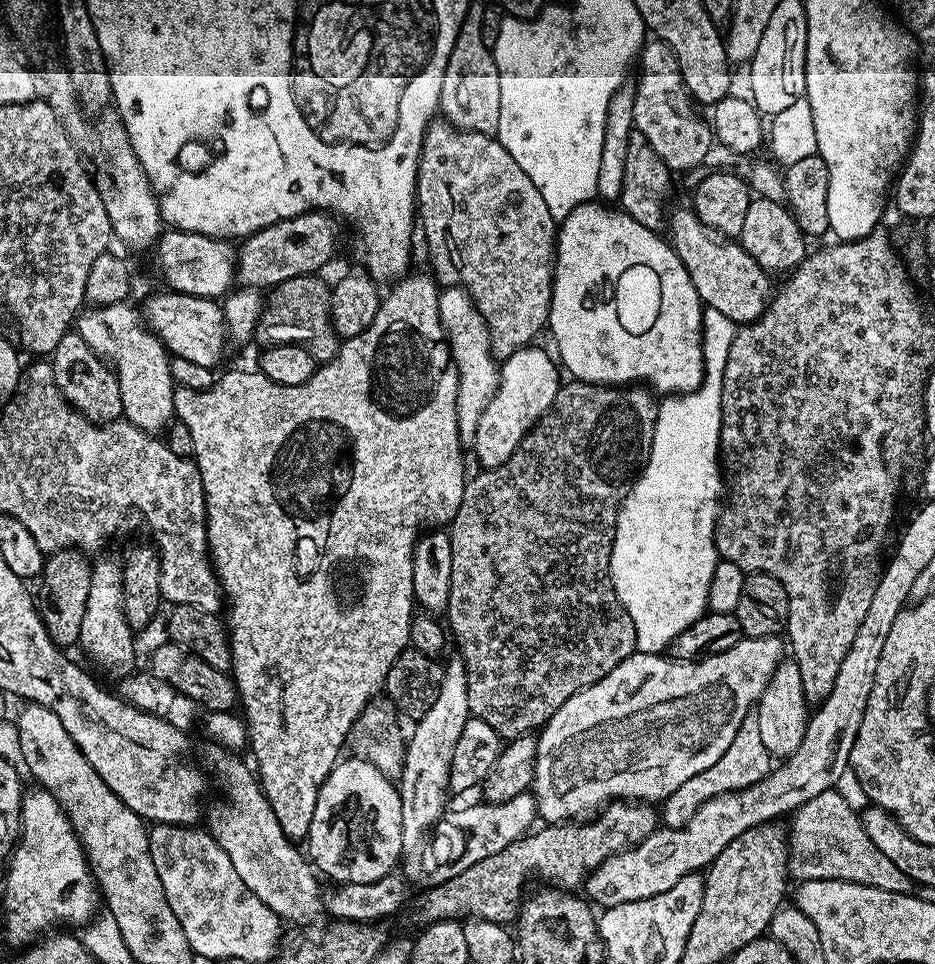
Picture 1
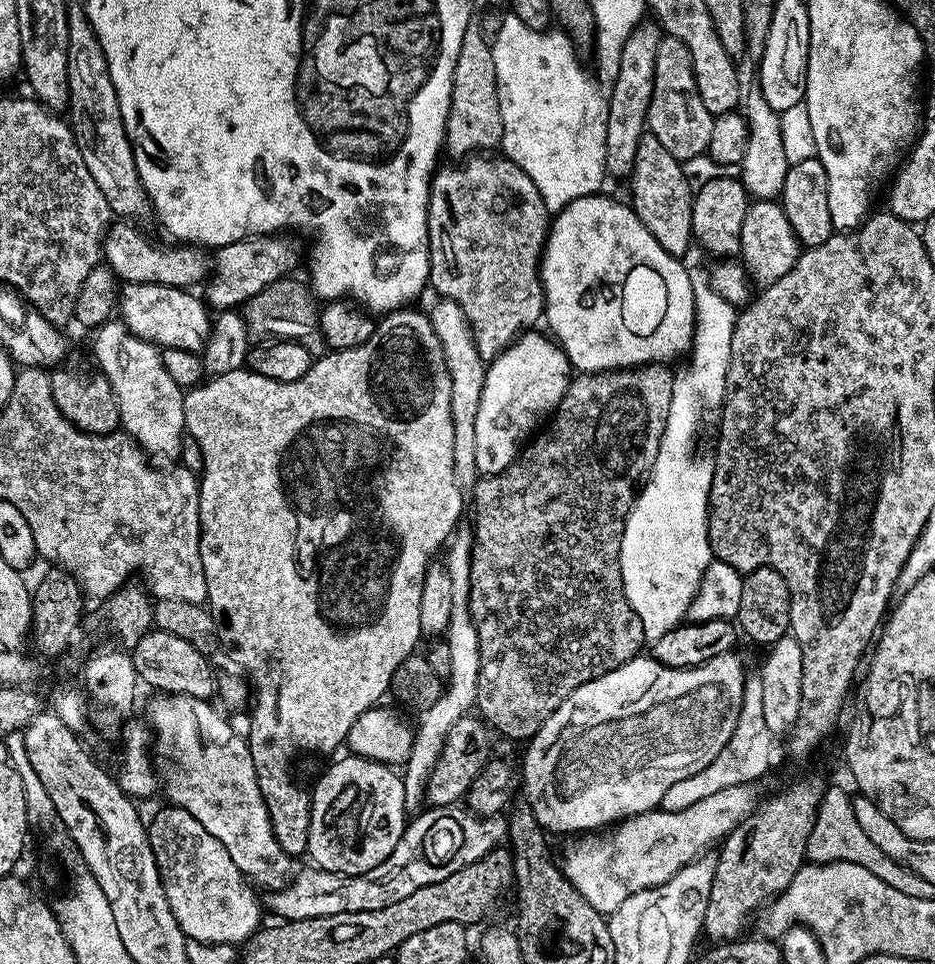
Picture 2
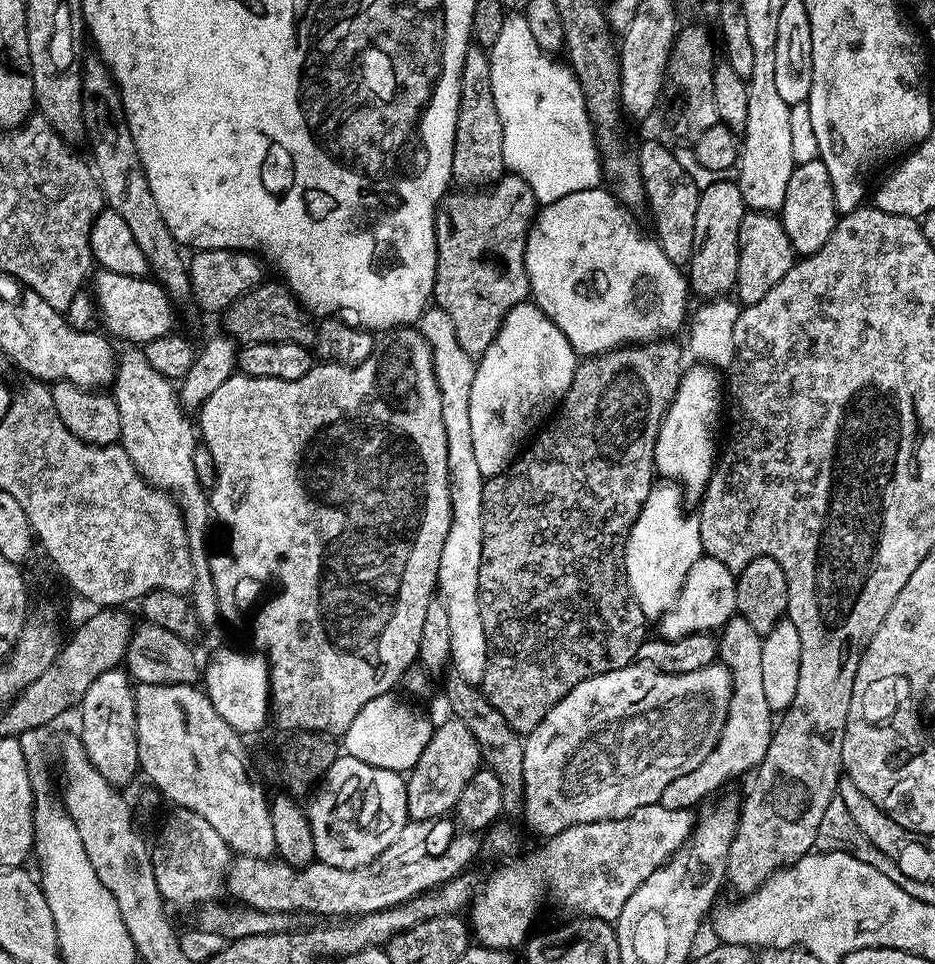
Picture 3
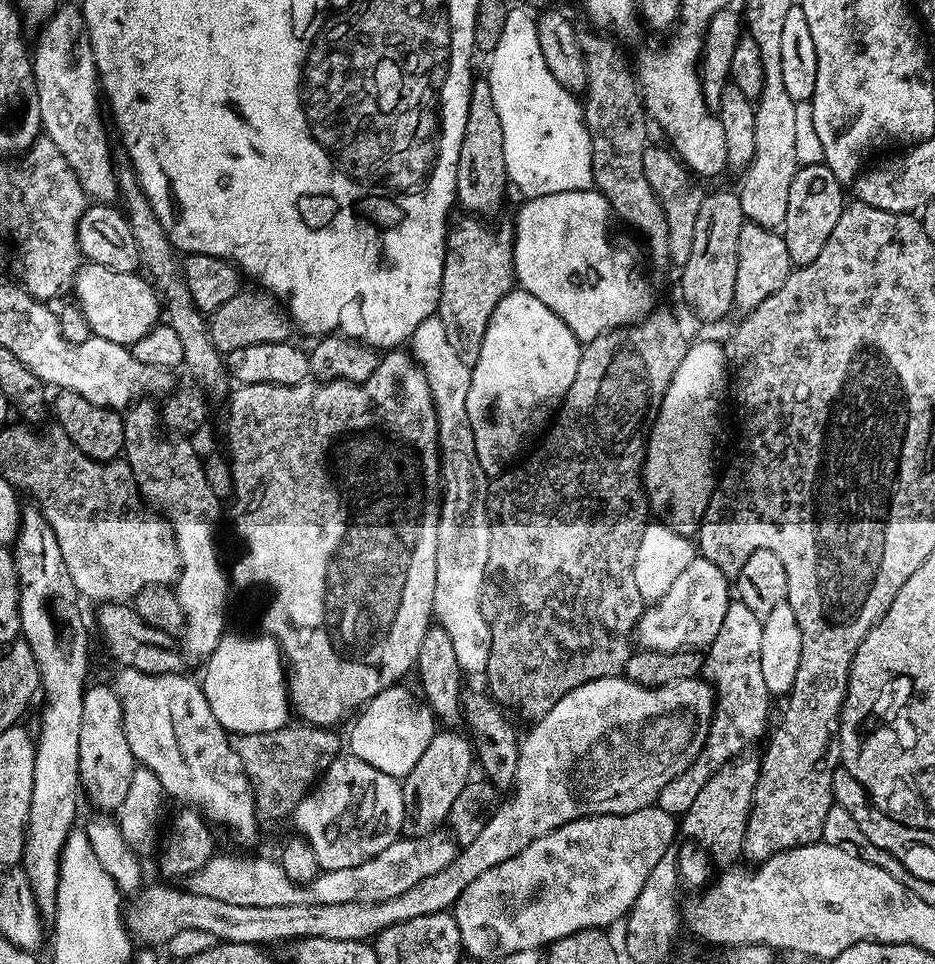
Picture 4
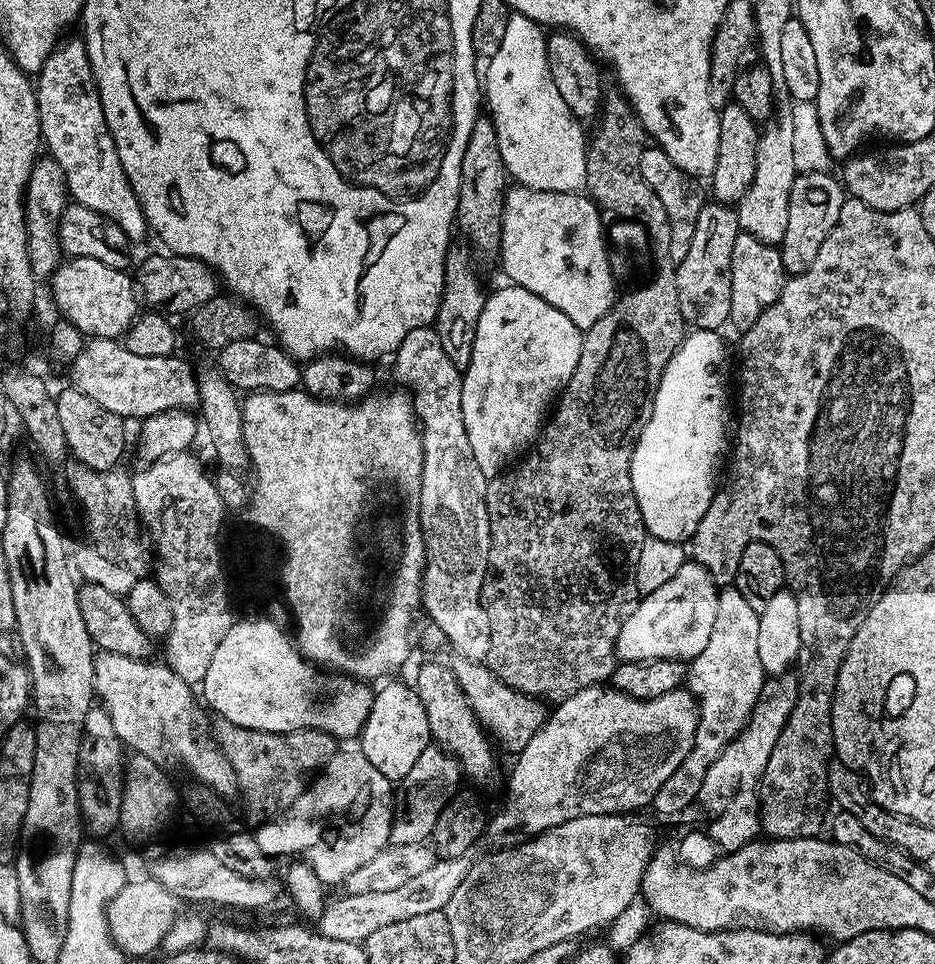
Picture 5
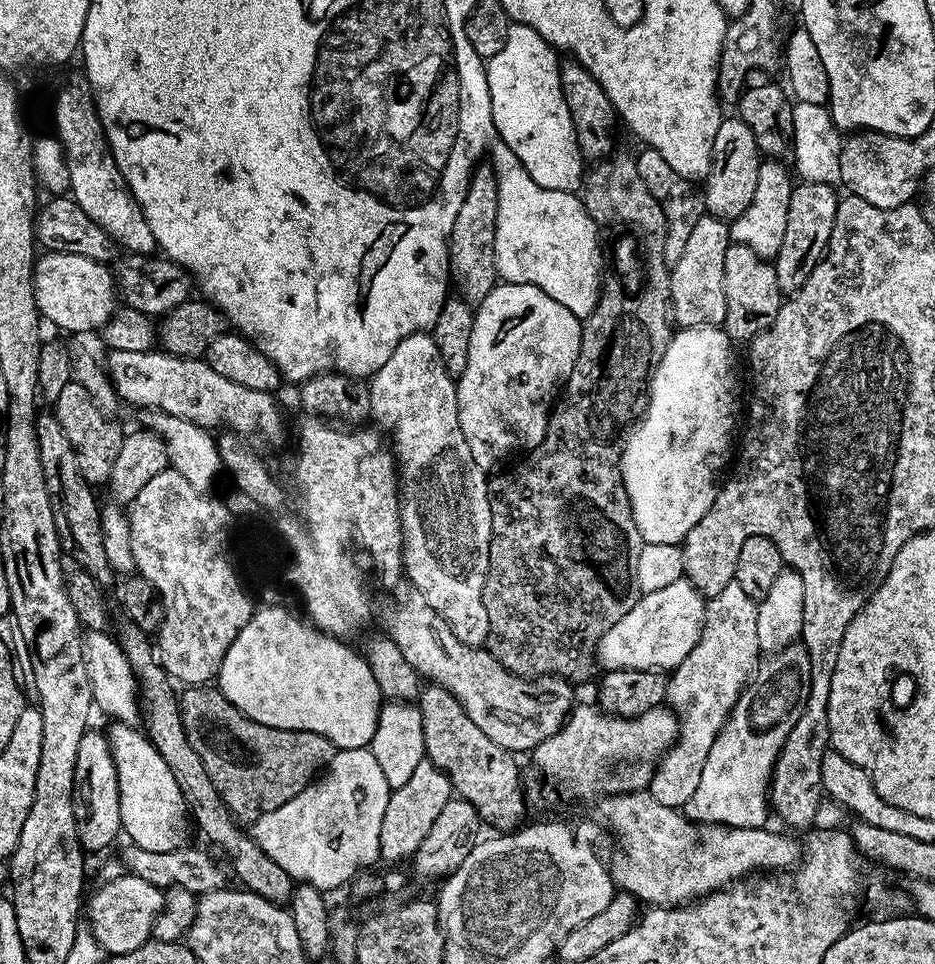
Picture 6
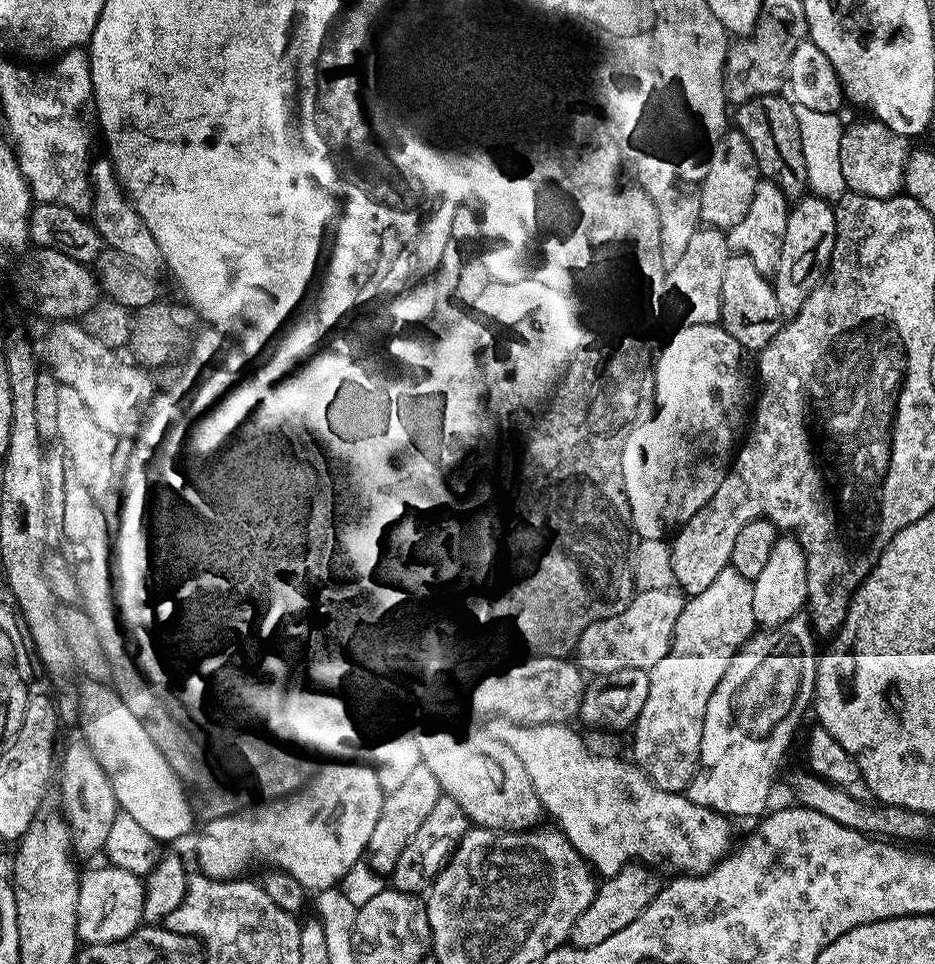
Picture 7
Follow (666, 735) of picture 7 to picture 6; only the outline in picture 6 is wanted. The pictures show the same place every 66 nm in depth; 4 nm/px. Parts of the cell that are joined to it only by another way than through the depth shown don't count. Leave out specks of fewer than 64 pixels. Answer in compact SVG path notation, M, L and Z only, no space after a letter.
M735 582L728 584L722 594L711 597L704 609L704 628L700 631L700 642L686 654L686 658L676 668L671 669L667 677L668 694L667 707L676 713L680 721L680 734L675 744L668 749L664 759L656 766L656 773L647 786L647 791L662 806L683 809L685 804L692 801L694 790L698 790L698 778L702 778L702 766L706 766L706 754L710 754L710 746L714 744L714 738L720 732L722 726L728 720L736 699L740 697L740 691L750 679L750 673L761 655L758 646L758 610L757 601L742 590Z

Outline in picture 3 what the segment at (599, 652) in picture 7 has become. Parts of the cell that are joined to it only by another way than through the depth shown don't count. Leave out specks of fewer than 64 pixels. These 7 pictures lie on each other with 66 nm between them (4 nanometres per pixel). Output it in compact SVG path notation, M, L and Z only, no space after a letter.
M704 554L686 576L686 582L674 606L668 613L661 616L658 621L659 635L665 640L681 640L690 634L699 632L715 633L723 629L724 625L737 615L736 611L736 577L737 573L731 572L718 558Z

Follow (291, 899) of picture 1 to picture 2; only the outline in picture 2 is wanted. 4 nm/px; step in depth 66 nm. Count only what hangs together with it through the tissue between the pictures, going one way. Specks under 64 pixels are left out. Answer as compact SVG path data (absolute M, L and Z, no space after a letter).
M182 694L153 697L148 704L146 723L154 737L155 759L164 760L165 764L162 792L175 807L194 814L208 833L226 846L226 854L234 858L234 866L238 866L242 875L267 890L288 887L294 875L294 860L278 846L274 836L266 802L262 802L262 790L258 790L247 739L232 729L231 722L219 707L215 708L215 703Z

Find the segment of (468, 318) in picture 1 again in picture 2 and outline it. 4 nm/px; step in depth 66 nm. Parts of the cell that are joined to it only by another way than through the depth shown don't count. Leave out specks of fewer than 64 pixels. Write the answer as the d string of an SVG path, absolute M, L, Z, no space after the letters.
M443 298L435 301L437 304L430 308L432 317L432 325L434 326L434 334L438 334L438 342L442 342L442 350L446 358L446 366L450 374L450 382L452 383L452 417L454 418L454 470L456 478L461 485L475 485L478 479L476 471L476 459L474 458L474 422L478 419L478 402L482 398L482 386L484 385L484 374L486 371L486 362L480 357L480 347L476 344L475 335L468 323L468 319L464 316L460 304L453 300Z

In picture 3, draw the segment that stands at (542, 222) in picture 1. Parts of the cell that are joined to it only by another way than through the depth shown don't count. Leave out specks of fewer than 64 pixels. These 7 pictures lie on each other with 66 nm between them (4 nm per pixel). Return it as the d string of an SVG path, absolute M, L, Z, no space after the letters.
M505 174L486 188L456 191L460 192L449 191L436 208L436 277L432 295L435 307L450 314L466 354L479 362L490 342L494 342L506 314L529 299L526 242L538 205L534 190L530 190L523 178L515 174Z

